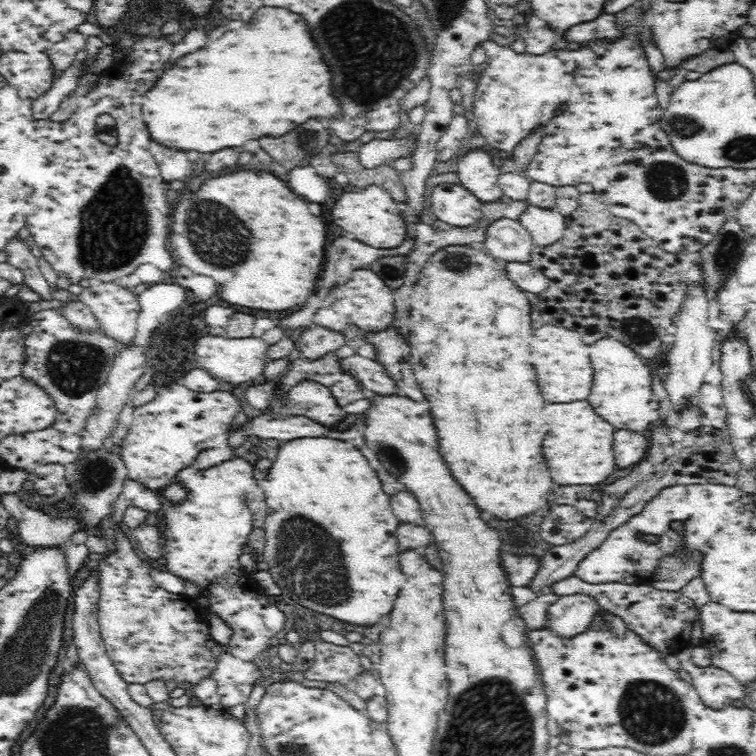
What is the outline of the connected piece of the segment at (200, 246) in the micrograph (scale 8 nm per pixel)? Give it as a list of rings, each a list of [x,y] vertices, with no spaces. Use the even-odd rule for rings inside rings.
[[[240,168],[240,170],[232,170],[232,172],[220,172],[218,176],[210,176],[202,182],[202,186],[198,186],[194,190],[196,194],[196,200],[192,200],[192,206],[190,210],[186,212],[186,236],[180,232],[167,232],[168,240],[167,246],[170,248],[169,253],[171,258],[174,260],[174,265],[182,264],[186,268],[190,268],[192,274],[204,274],[204,276],[210,276],[216,284],[216,294],[218,298],[226,300],[226,302],[232,302],[232,304],[240,304],[240,306],[248,306],[248,308],[260,308],[260,310],[285,310],[285,309],[299,309],[302,308],[309,300],[310,294],[312,294],[312,288],[314,288],[314,278],[316,278],[316,272],[320,268],[320,262],[322,262],[322,248],[324,248],[324,222],[310,214],[304,200],[298,198],[292,190],[288,190],[284,186],[282,180],[278,180],[276,176],[268,174],[268,172],[256,172],[256,170],[248,170],[248,168]]]

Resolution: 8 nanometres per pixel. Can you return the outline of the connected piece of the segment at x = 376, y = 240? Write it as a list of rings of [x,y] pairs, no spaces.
[[[376,185],[361,187],[358,192],[342,192],[330,204],[332,220],[352,234],[352,238],[374,248],[393,247],[404,240],[403,222],[398,214],[396,201]]]

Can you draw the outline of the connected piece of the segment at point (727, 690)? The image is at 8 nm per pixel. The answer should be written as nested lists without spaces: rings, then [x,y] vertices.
[[[687,645],[675,655],[682,669],[690,674],[690,682],[704,704],[714,707],[717,711],[719,706],[730,705],[734,700],[740,700],[744,696],[744,685],[733,680],[726,671],[712,665],[690,665]]]

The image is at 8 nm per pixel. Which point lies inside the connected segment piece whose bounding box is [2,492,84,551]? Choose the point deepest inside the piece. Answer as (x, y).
(35, 529)

